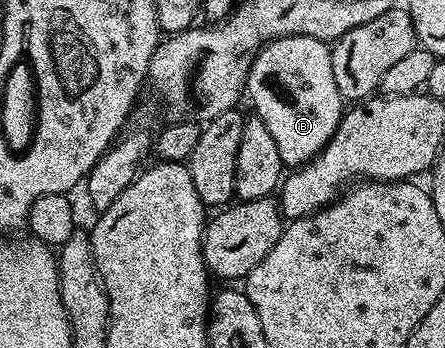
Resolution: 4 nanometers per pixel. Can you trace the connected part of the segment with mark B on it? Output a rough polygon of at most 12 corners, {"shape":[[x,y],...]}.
{"shape":[[269,41],[246,97],[286,167],[323,151],[346,112],[331,48]]}

